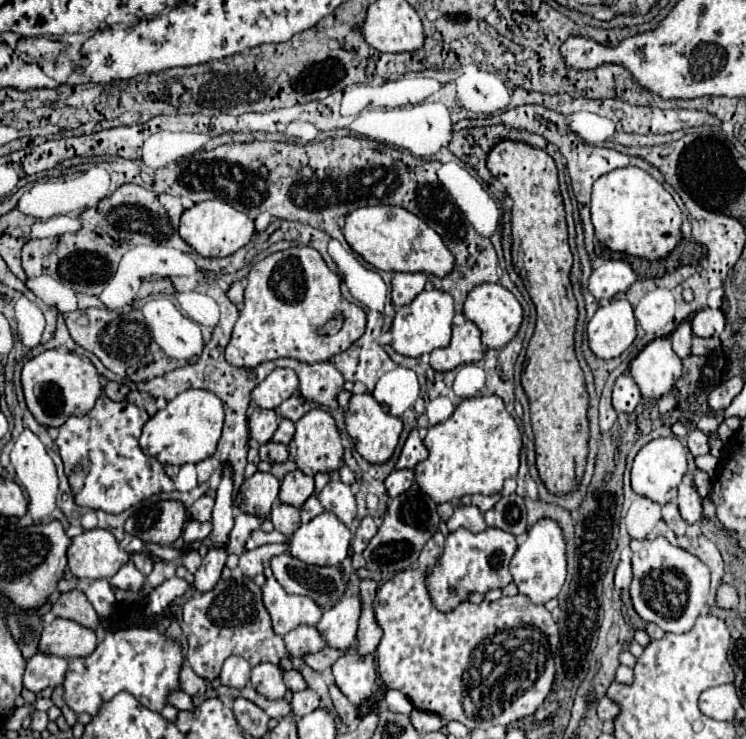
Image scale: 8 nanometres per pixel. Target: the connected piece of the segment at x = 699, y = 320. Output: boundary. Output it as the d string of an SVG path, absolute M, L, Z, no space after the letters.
M703 308L699 310L693 320L691 320L691 328L695 336L701 338L711 338L711 336L719 336L725 328L725 316L721 310L711 310L711 308Z

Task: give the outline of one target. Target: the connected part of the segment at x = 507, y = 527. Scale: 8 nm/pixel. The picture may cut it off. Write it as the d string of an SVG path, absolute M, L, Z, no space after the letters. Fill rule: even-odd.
M517 494L503 496L489 512L485 512L487 526L505 530L505 532L515 534L515 536L527 532L525 518L527 518L527 510L525 510L523 498Z

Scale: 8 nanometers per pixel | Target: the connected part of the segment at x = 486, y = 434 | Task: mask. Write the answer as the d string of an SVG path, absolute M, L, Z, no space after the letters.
M499 396L463 400L449 420L427 430L423 444L429 456L415 466L415 482L435 500L435 504L455 504L467 494L499 494L503 482L515 478L519 470L521 432Z

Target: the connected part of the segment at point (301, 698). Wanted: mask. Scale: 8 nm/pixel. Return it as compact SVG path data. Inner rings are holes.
M311 688L295 692L293 698L291 698L291 708L293 708L295 716L301 718L301 716L313 712L315 708L319 708L319 696Z

